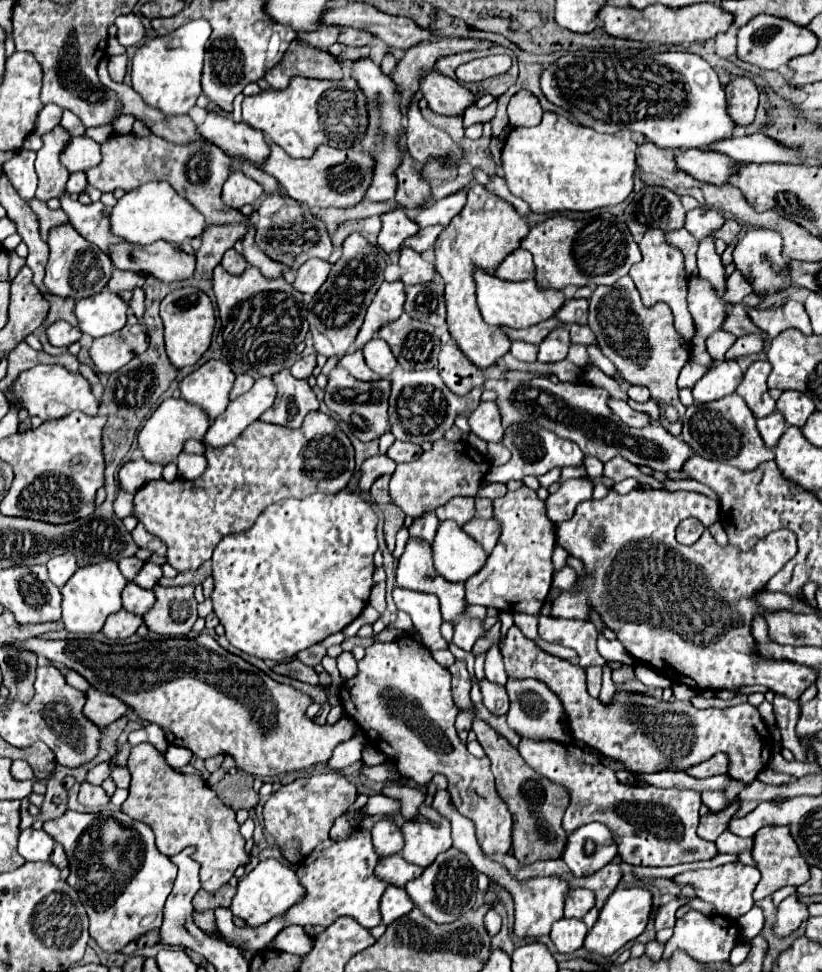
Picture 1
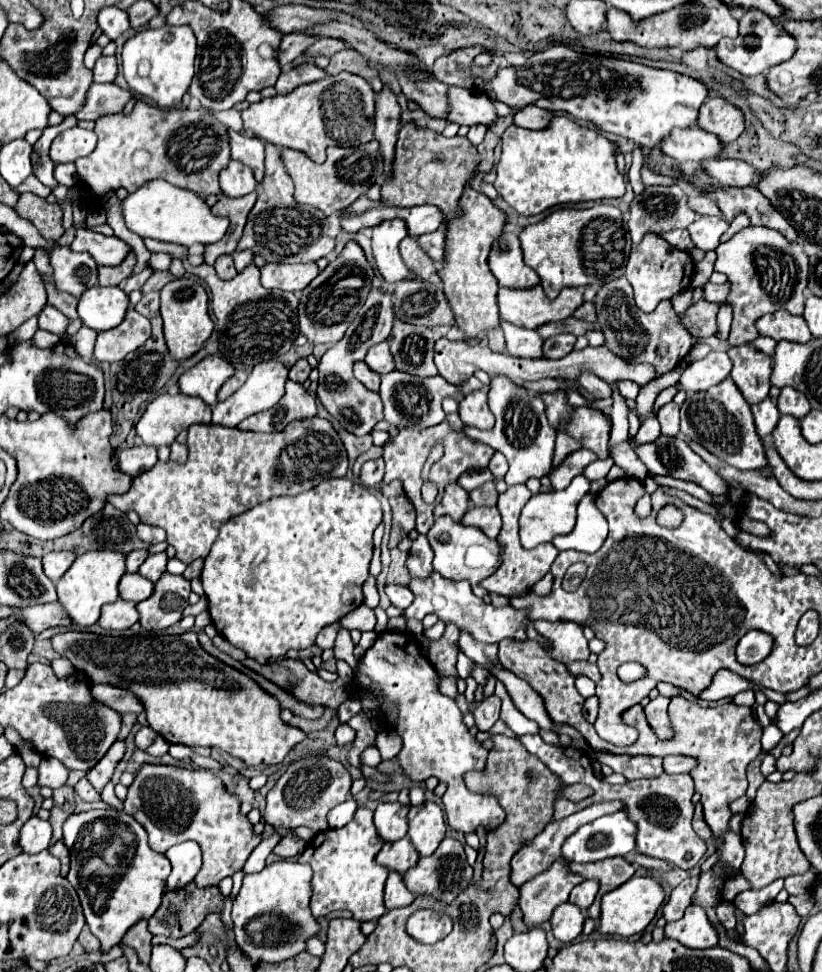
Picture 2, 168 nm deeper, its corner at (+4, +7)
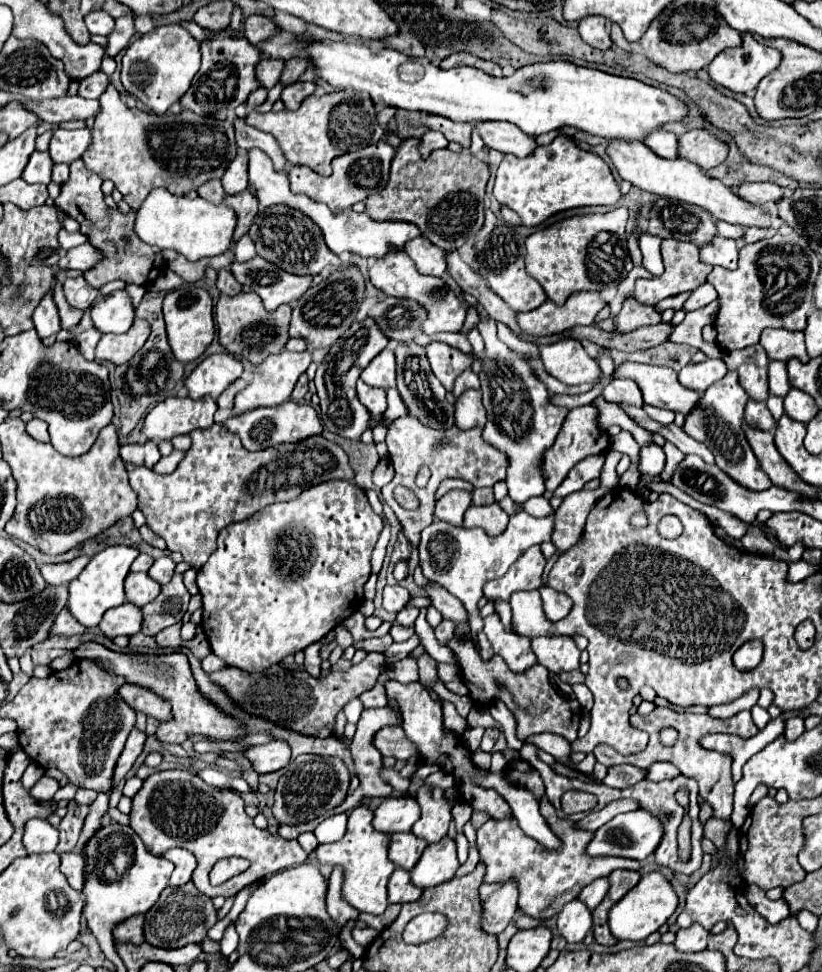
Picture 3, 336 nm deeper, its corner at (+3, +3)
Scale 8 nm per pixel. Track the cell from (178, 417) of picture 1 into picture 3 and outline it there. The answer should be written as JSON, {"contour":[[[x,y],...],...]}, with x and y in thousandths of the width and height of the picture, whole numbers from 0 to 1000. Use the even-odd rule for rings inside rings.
{"contour":[[[203,408],[191,415],[174,433],[172,445],[181,454],[206,454],[235,441],[252,441],[259,437],[264,415],[257,408],[235,413],[230,408]]]}

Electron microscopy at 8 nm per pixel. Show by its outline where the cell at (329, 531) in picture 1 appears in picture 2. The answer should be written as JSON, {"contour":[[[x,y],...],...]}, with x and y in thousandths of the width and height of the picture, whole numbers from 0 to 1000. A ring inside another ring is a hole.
{"contour":[[[421,491],[416,493],[399,493],[384,501],[380,501],[377,505],[370,505],[360,511],[331,511],[311,522],[307,522],[304,526],[287,530],[282,534],[277,534],[270,542],[268,542],[268,550],[263,555],[263,559],[258,561],[255,571],[248,575],[248,585],[243,592],[243,598],[248,602],[248,610],[253,614],[253,629],[258,635],[258,641],[263,645],[263,649],[285,666],[294,668],[304,678],[314,680],[314,682],[326,682],[333,680],[338,676],[345,676],[350,668],[372,668],[377,664],[382,664],[384,653],[389,651],[389,647],[414,639],[418,633],[423,633],[428,627],[433,627],[436,622],[440,622],[440,602],[448,596],[448,581],[453,575],[453,548],[460,542],[460,538],[465,536],[465,522],[460,511],[438,495],[426,495]]]}

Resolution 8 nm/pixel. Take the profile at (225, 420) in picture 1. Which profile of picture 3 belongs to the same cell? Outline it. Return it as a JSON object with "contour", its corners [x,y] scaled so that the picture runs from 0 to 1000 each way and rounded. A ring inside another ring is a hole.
{"contour":[[[344,361],[342,365],[327,365],[308,384],[308,392],[286,408],[286,417],[283,417],[283,427],[293,427],[303,421],[313,421],[313,419],[335,419],[347,415],[354,408],[354,402],[364,390],[366,384],[373,382],[378,373],[378,363],[369,361],[369,363],[354,363],[354,361]]]}

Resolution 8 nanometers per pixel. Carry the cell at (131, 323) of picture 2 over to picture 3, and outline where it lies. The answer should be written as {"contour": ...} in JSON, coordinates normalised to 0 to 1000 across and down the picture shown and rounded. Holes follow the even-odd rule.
{"contour":[[[164,328],[155,343],[125,345],[123,351],[118,353],[116,367],[118,371],[135,371],[140,376],[150,376],[176,355],[181,343],[184,343],[181,330]]]}

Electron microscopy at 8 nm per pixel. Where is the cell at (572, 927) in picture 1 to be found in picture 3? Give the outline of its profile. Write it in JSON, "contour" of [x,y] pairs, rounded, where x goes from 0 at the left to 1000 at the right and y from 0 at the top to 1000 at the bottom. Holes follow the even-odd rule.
{"contour":[[[704,925],[692,927],[680,943],[678,943],[678,956],[680,962],[690,968],[690,970],[704,970],[712,966],[714,958],[719,956],[721,948],[719,948],[719,937],[714,935],[712,929],[707,929]]]}

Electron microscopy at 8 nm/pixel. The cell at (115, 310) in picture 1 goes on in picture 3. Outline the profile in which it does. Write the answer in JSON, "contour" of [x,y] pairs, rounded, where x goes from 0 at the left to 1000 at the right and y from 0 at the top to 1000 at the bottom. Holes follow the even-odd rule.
{"contour":[[[137,299],[111,316],[111,328],[123,343],[152,343],[162,332],[162,314],[155,299]]]}

